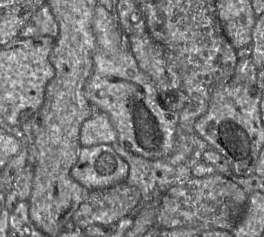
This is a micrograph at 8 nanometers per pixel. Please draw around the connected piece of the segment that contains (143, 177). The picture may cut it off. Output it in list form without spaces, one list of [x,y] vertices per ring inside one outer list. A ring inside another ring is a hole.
[[[179,126],[176,129],[174,151],[160,159],[151,160],[131,153],[118,142],[112,143],[111,147],[129,166],[129,173],[125,182],[130,186],[138,188],[141,194],[140,202],[130,214],[132,217],[135,217],[148,202],[161,197],[168,189],[188,181],[192,177],[192,167],[201,160],[204,151],[209,149],[208,143],[200,136],[196,133],[187,134]]]

